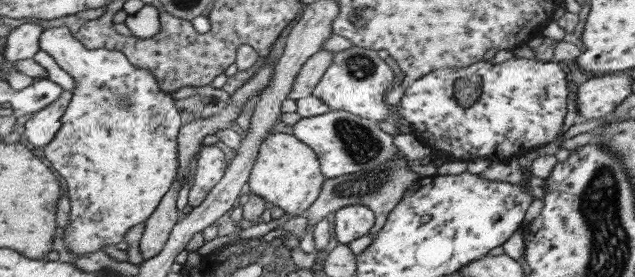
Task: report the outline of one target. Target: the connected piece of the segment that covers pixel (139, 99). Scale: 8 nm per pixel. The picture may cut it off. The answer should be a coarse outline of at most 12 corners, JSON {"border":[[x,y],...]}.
{"border":[[65,26],[38,46],[74,81],[43,157],[66,251],[123,241],[175,178],[171,93]]}

